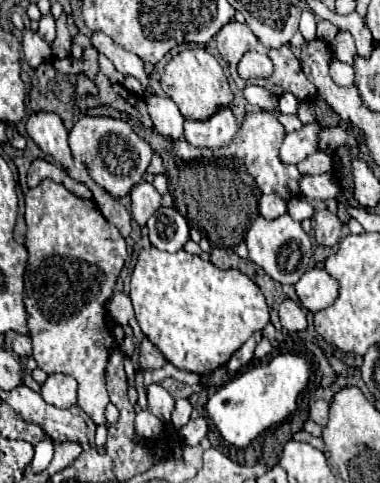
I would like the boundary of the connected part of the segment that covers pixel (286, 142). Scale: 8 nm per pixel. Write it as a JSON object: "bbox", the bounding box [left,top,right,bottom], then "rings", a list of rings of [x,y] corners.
{"bbox":[279,123,319,165],"rings":[[[309,123],[309,125],[303,125],[301,131],[287,133],[279,149],[281,161],[289,165],[297,165],[307,155],[315,153],[317,151],[317,131],[319,131],[319,123]]]}

